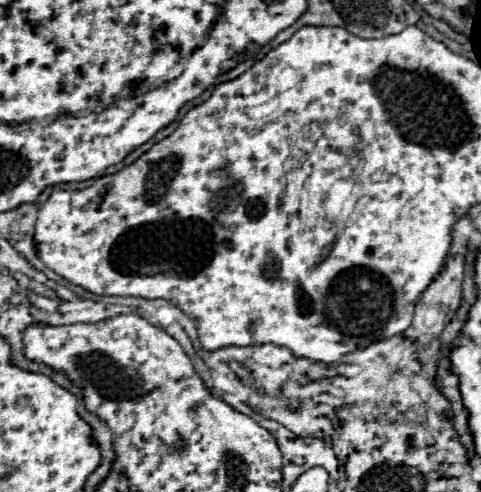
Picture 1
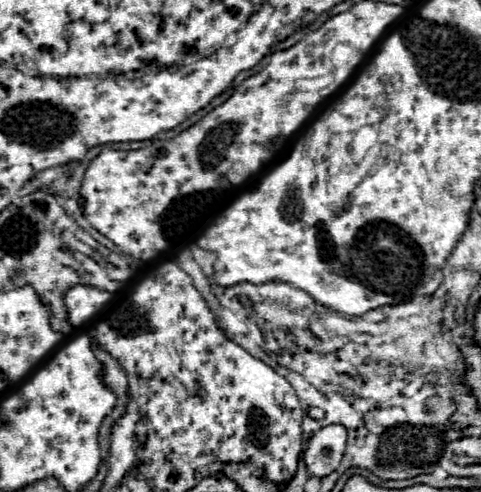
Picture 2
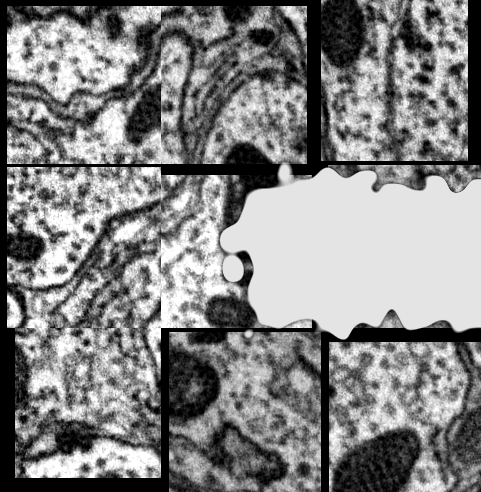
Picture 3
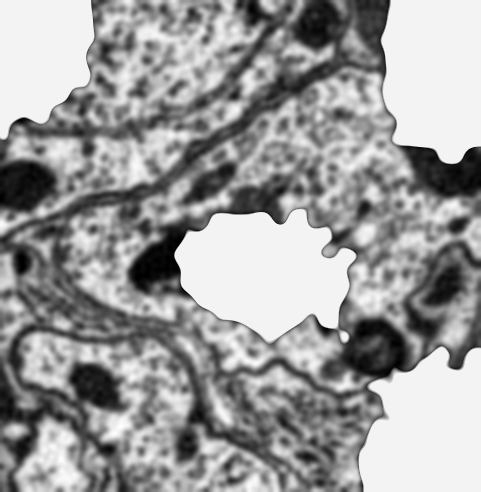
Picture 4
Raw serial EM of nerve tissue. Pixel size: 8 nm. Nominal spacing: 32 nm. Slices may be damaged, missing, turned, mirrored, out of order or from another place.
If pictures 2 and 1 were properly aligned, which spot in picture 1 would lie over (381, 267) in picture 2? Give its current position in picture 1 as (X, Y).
(354, 311)

